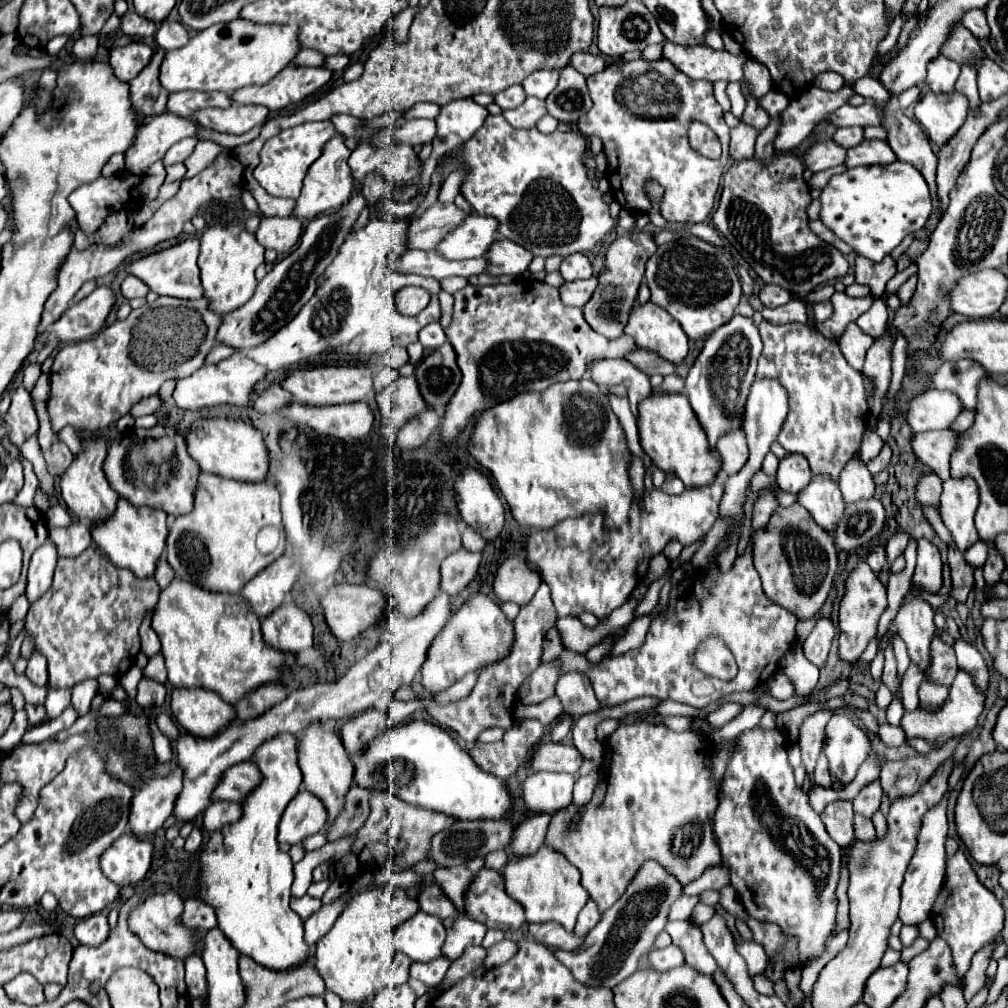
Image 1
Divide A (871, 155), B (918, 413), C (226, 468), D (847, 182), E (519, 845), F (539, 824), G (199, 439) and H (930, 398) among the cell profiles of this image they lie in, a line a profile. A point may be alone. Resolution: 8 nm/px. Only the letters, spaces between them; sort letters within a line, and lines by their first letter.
A
B H
C G
D
E F

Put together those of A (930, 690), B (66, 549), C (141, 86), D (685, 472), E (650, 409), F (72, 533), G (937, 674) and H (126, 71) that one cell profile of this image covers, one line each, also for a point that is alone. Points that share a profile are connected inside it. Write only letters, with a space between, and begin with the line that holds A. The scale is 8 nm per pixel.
A
B F
C
D E
G
H

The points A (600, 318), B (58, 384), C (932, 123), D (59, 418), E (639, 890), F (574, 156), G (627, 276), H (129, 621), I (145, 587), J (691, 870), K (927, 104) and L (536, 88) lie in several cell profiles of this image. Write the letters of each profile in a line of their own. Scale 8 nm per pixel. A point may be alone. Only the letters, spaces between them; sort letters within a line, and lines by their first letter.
A G
B D
C K
E
F
H I
J
L

